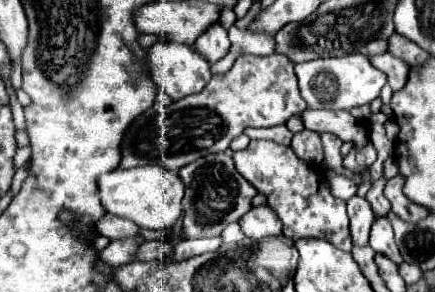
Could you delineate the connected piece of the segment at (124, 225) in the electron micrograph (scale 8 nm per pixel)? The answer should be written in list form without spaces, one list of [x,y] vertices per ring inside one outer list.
[[[108,212],[94,224],[94,228],[96,228],[98,234],[108,236],[110,240],[138,234],[138,226],[134,222],[130,222],[126,218],[120,218],[120,216],[114,216],[114,214],[108,214]]]

